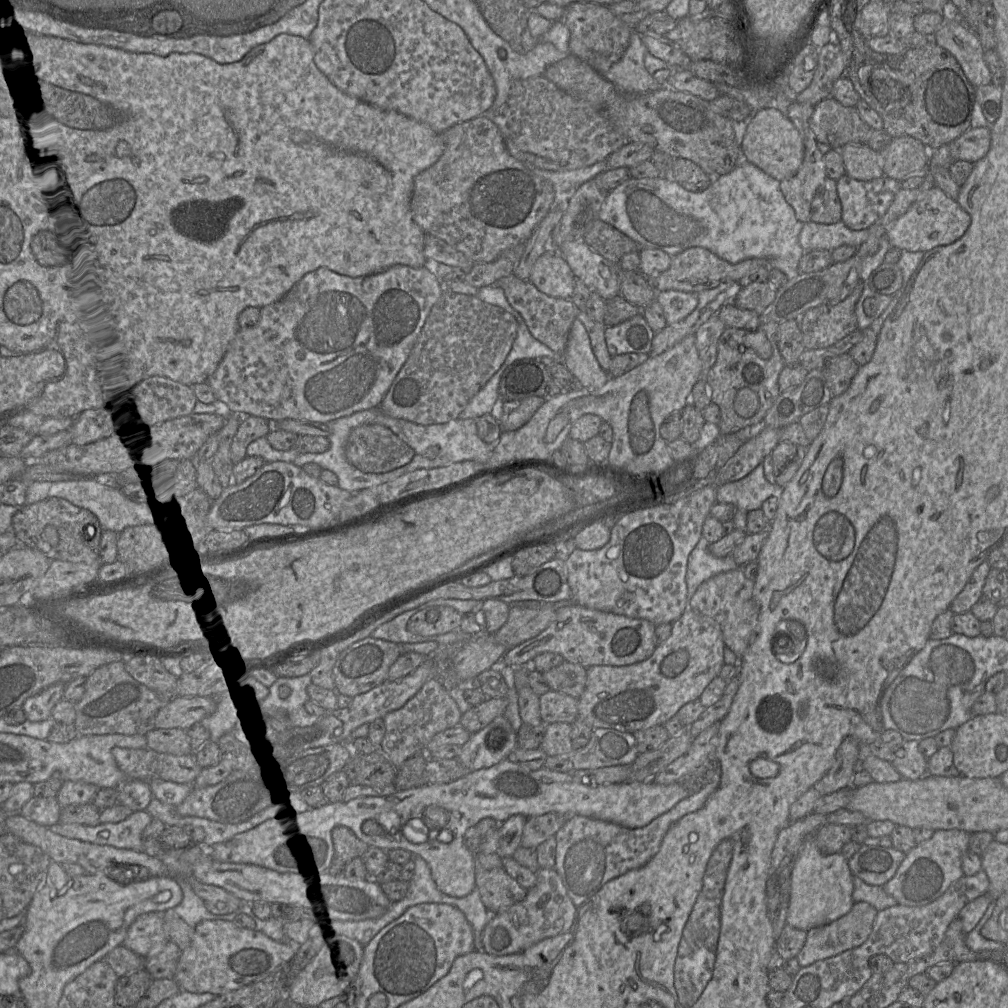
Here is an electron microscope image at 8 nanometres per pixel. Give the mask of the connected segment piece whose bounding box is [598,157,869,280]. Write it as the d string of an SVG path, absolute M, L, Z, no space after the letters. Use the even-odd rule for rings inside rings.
M746 157L730 173L714 177L711 185L703 192L690 192L664 176L629 178L607 194L598 220L614 226L634 240L640 248L660 249L674 257L687 249L701 247L731 264L754 258L764 259L770 269L779 269L788 280L800 274L798 264L805 252L832 252L842 245L858 248L869 236L868 228L852 230L841 220L834 224L800 222L781 191L780 181L750 163Z

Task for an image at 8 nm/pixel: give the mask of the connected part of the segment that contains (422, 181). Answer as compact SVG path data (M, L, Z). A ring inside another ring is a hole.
M479 116L471 120L458 123L441 135L444 152L441 157L431 167L418 174L414 179L413 190L410 199L410 209L412 218L426 235L432 235L447 242L456 250L462 252L473 263L492 262L503 252L525 242L531 238L533 232L544 219L555 198L553 184L536 175L533 170L527 167L523 162L514 158L507 150L502 133L495 122L487 116Z

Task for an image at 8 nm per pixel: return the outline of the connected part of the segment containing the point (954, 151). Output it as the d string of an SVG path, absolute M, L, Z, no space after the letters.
M990 127L969 128L948 144L954 161L975 163L986 156L991 145Z

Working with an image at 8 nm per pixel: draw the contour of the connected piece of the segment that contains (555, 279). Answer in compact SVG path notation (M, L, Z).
M549 247L536 260L528 281L548 296L568 299L573 294L576 277L557 250Z

